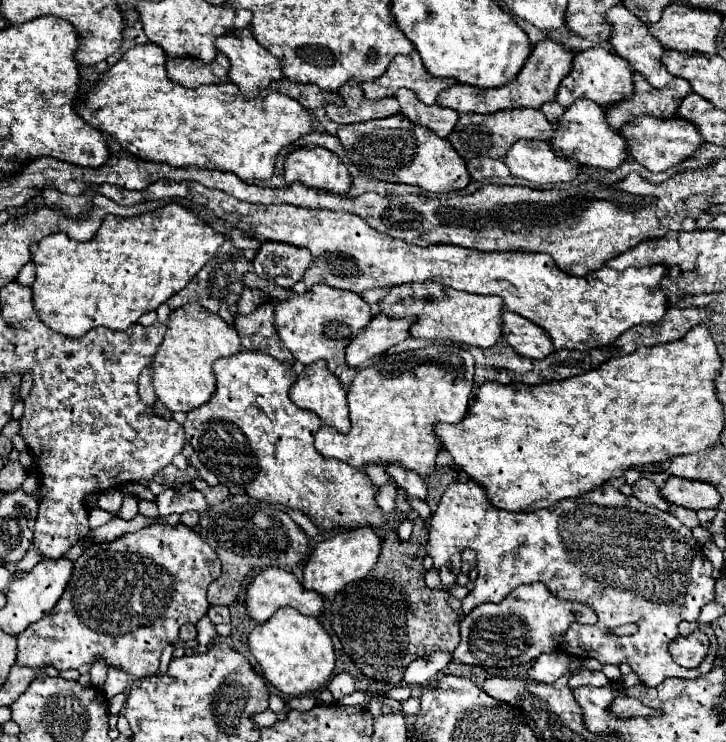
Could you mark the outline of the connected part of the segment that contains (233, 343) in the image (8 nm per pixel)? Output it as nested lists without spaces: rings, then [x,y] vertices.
[[[186,304],[178,310],[172,310],[166,326],[168,330],[164,342],[160,344],[160,350],[152,362],[154,368],[152,382],[158,400],[170,412],[190,412],[206,404],[212,392],[216,392],[214,390],[216,378],[212,372],[212,364],[218,358],[240,352],[242,350],[240,336],[236,334],[234,326],[224,322],[218,314],[208,312],[200,304]]]

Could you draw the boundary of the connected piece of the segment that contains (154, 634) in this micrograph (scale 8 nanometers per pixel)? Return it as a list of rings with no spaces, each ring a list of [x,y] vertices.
[[[152,524],[134,534],[124,534],[110,544],[92,544],[74,566],[74,574],[48,616],[30,624],[18,636],[18,666],[38,668],[54,664],[58,670],[80,668],[102,656],[108,666],[120,668],[136,678],[154,676],[160,666],[164,646],[178,638],[182,624],[198,622],[210,608],[206,600],[208,586],[220,576],[220,558],[206,540],[184,524]]]

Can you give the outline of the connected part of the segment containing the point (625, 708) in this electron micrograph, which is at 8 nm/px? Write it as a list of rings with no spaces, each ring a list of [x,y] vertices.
[[[618,696],[618,698],[610,704],[610,710],[612,710],[616,716],[620,716],[620,718],[634,718],[634,716],[648,718],[648,716],[658,716],[658,714],[660,714],[660,712],[656,712],[654,708],[644,706],[640,700],[628,698],[628,696]]]

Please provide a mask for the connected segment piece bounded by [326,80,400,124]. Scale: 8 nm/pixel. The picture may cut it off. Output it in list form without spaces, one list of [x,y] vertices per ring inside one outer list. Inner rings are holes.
[[[354,80],[346,82],[338,94],[344,100],[344,106],[328,104],[326,106],[326,116],[334,120],[336,124],[354,124],[354,122],[366,122],[372,118],[388,118],[394,116],[400,106],[396,98],[380,98],[380,100],[368,100],[362,94],[360,84]]]

